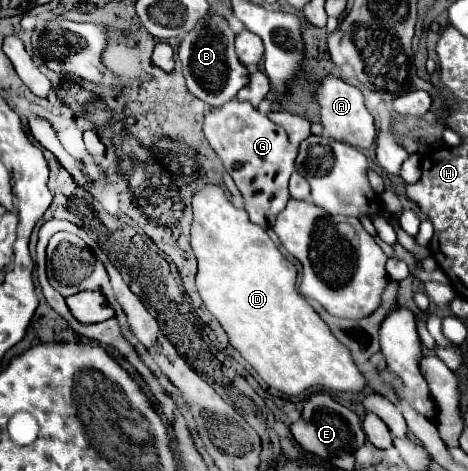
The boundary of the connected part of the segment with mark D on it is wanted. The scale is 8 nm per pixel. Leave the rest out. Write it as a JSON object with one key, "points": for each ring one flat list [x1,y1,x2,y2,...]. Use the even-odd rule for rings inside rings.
{"points":[[205,185,197,195,193,195,191,249,199,261,197,291,205,307,221,323,229,337,229,343,243,355,243,359,259,373,259,377,269,387,285,395,299,395,309,387,357,393,365,387,365,379,355,367,349,349,341,341,337,341,325,321,297,291,295,265,281,255,263,227,251,223,249,215,243,209,231,205,219,185]]}

